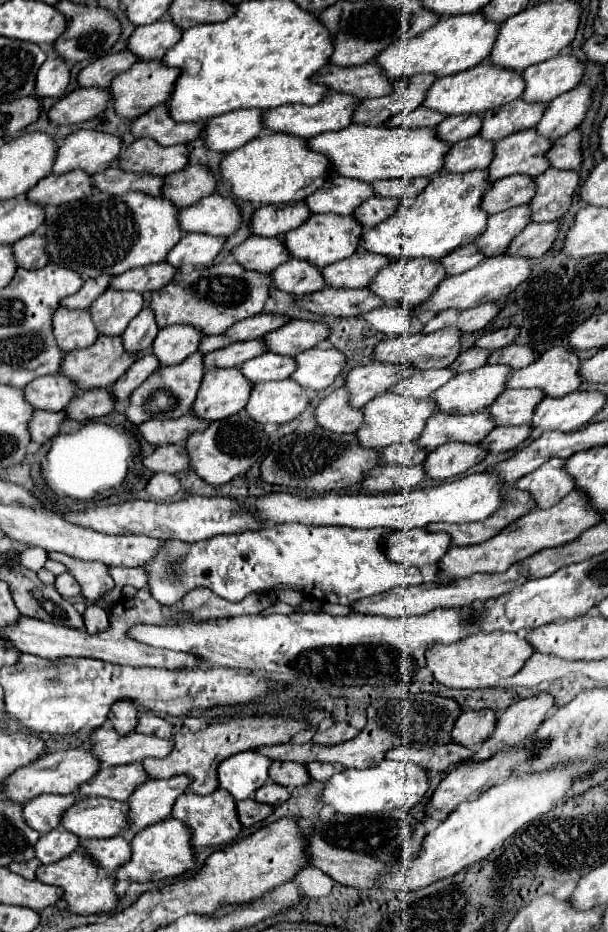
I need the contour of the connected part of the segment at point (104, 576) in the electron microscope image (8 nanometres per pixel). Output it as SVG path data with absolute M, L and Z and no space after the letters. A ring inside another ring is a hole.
M48 552L48 558L62 562L68 568L68 572L72 572L72 576L82 586L82 594L90 602L96 602L106 590L114 588L114 580L108 574L108 566L102 562L82 562L60 552Z

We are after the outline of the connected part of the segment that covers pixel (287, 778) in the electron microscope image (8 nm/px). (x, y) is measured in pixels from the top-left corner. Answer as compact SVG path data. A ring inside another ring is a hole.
M272 762L270 764L270 778L286 788L298 788L308 784L312 778L306 770L306 766L302 764L294 764L294 762Z

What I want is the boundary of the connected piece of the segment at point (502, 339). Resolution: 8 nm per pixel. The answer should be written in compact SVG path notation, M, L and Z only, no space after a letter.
M508 326L508 328L500 328L496 332L490 332L490 334L480 336L474 346L476 348L486 348L486 350L498 350L498 348L510 346L516 336L518 336L518 328Z

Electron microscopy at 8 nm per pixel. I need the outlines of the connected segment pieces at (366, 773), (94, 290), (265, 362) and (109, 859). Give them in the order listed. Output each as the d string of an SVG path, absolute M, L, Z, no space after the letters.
M384 760L378 766L366 770L342 770L334 774L326 788L322 790L322 802L334 806L340 814L362 816L370 812L390 812L390 810L404 810L410 812L416 804L420 804L430 788L430 778L426 768L414 762L394 762Z
M98 276L94 280L86 280L84 286L62 300L62 308L70 308L70 310L86 310L90 308L90 304L108 288L108 282L110 282L110 276Z
M270 352L244 362L238 370L250 380L250 384L260 384L270 380L284 380L294 372L294 368L294 358Z
M124 836L102 838L102 840L86 840L80 846L86 848L88 856L94 858L96 864L102 866L110 874L116 872L120 866L124 866L132 856L130 842Z

